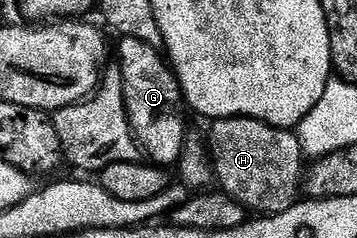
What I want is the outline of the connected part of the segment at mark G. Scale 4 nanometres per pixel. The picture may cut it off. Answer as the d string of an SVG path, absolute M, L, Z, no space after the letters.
M120 38L120 59L118 65L124 81L124 99L128 109L128 119L132 125L132 133L143 153L148 154L158 167L175 167L180 160L184 147L184 110L186 103L180 91L180 82L165 55L150 44L142 44L142 40Z

